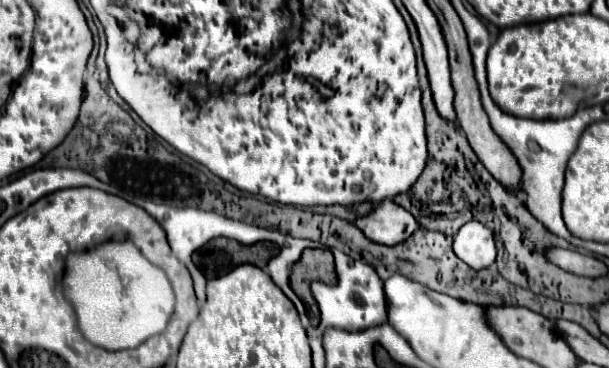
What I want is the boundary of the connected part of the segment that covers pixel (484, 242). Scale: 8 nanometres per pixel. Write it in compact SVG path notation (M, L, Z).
M476 220L464 224L454 236L454 254L474 270L488 268L496 260L492 230Z

